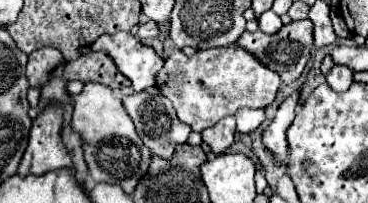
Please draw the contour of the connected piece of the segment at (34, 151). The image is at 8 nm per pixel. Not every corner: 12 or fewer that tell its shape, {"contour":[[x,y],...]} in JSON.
{"contour":[[49,107],[33,121],[19,175],[69,167],[61,141],[63,111]]}

